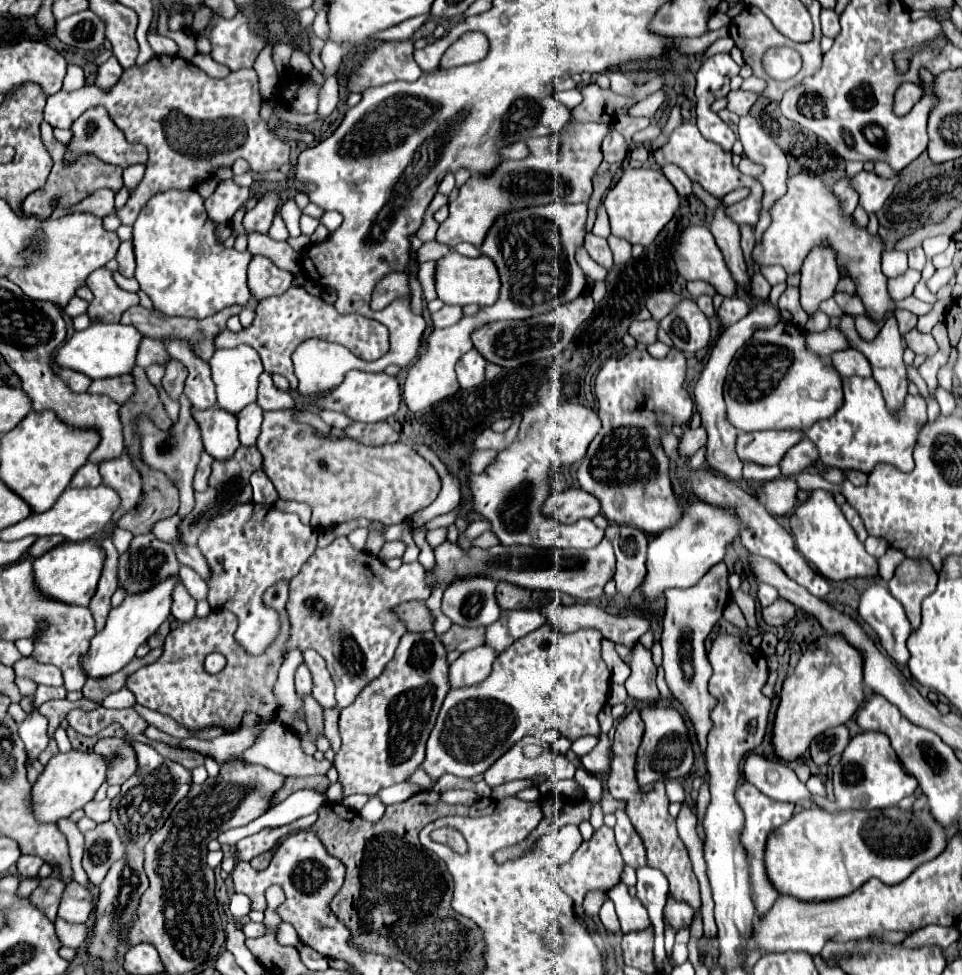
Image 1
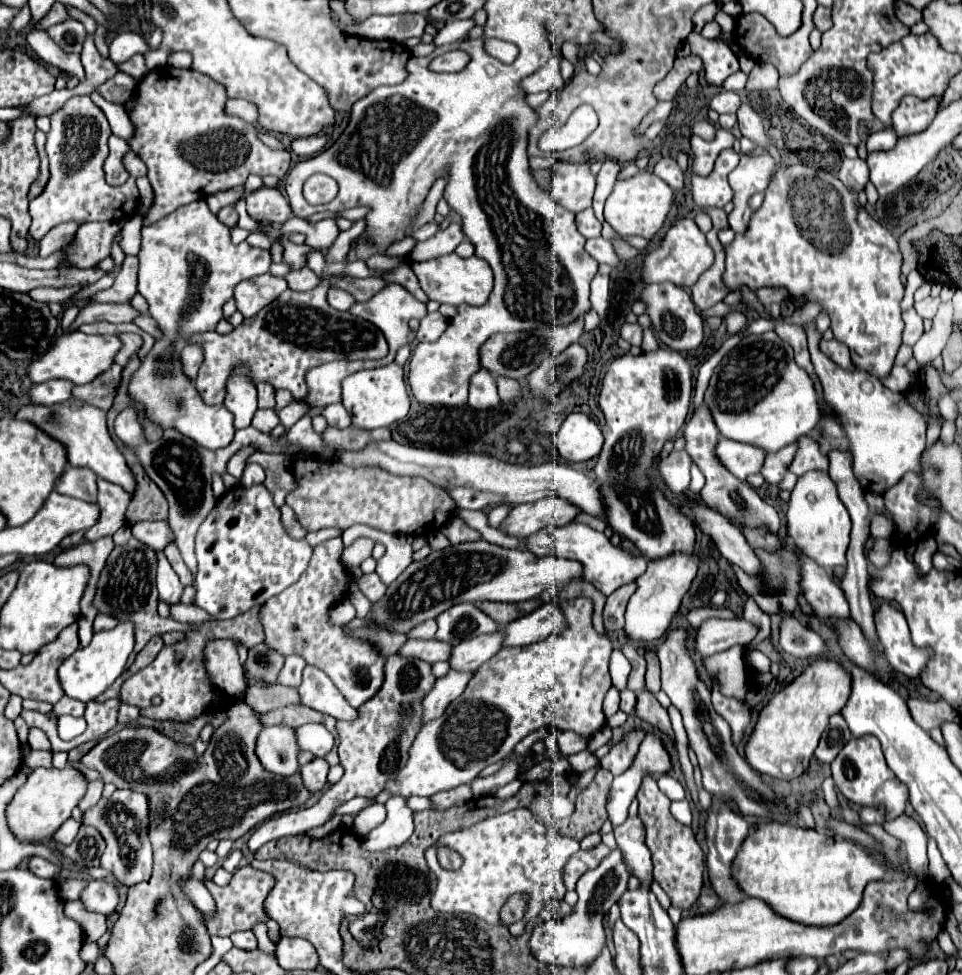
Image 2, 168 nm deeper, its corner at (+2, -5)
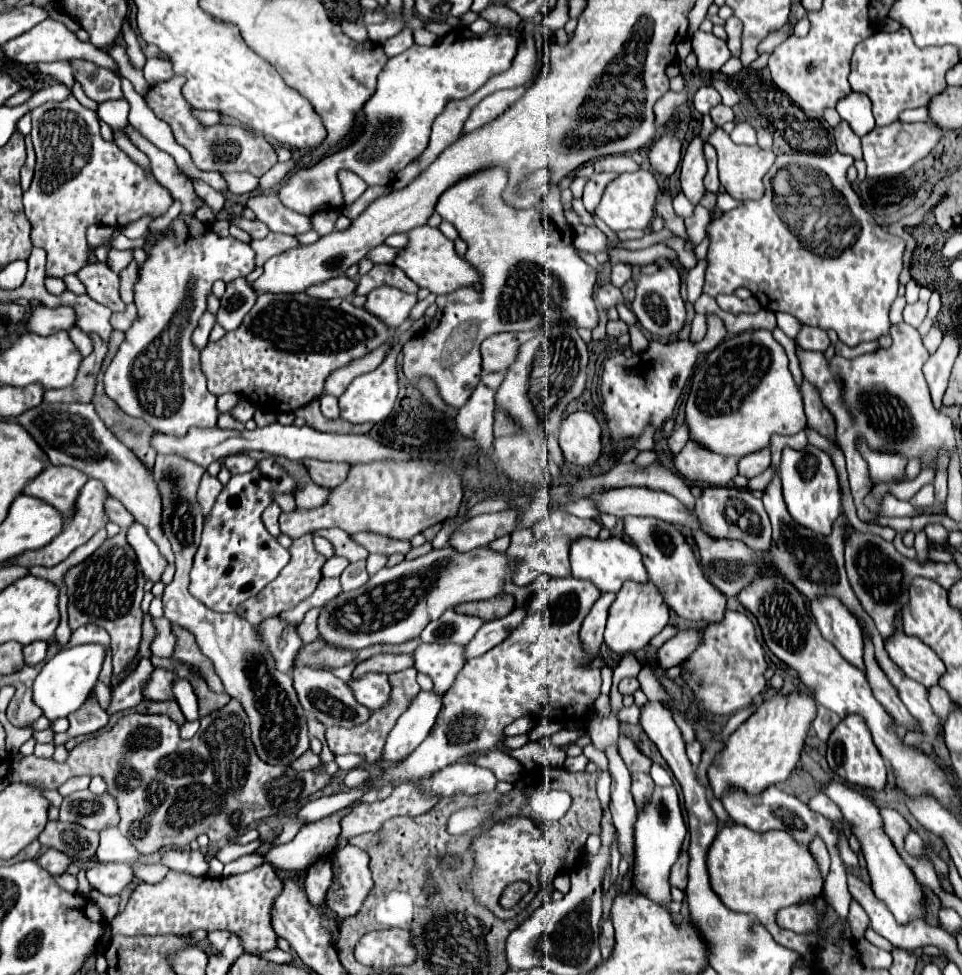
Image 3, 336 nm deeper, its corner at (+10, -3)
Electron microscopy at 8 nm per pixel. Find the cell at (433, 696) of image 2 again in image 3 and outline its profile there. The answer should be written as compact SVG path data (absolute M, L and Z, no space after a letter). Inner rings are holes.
M434 690L420 692L408 710L398 718L384 748L386 762L398 762L406 758L430 732L436 716L442 708L442 696Z

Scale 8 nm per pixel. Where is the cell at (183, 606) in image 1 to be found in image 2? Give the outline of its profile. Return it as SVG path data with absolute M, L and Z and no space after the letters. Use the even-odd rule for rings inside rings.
M162 550L156 552L156 558L158 558L158 568L156 568L156 584L158 584L158 592L160 592L160 598L166 602L166 604L174 604L180 600L180 594L182 594L182 584L178 580L178 574L174 574L170 562L166 562L166 556Z

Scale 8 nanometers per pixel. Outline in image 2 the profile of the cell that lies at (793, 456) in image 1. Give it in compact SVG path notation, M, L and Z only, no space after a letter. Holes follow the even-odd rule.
M790 444L790 446L786 446L786 448L782 448L782 450L774 452L774 454L766 454L762 470L760 470L766 484L778 484L782 480L782 476L786 474L796 450L798 450L798 446Z

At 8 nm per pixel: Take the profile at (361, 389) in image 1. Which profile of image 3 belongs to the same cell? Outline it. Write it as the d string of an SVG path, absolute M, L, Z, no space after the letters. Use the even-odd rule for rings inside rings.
M392 348L386 356L386 360L372 372L356 376L346 392L340 396L340 418L348 420L350 424L364 424L364 422L382 422L386 420L396 404L398 396L398 374L396 374L396 358L400 354L400 348Z

